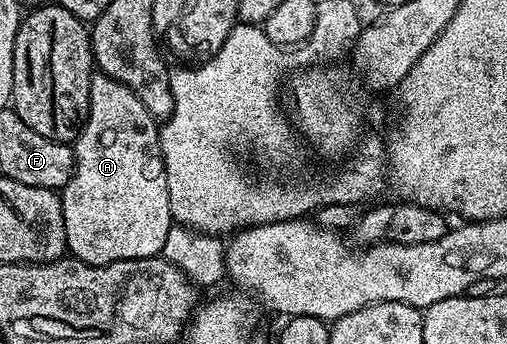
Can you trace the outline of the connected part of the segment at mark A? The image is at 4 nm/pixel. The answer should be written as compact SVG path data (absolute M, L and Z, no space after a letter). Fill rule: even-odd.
M93 74L88 92L90 93L88 116L84 119L80 134L74 140L76 168L72 170L70 181L62 188L62 194L60 195L64 220L66 221L68 251L83 263L89 263L95 267L104 267L107 263L122 261L123 259L150 259L159 256L166 245L166 233L170 233L174 224L170 213L170 197L166 194L166 169L164 168L164 158L160 152L160 127L157 120L152 118L152 114L146 109L146 105L142 105L142 101L138 101L138 97L130 88L114 81L109 75Z

